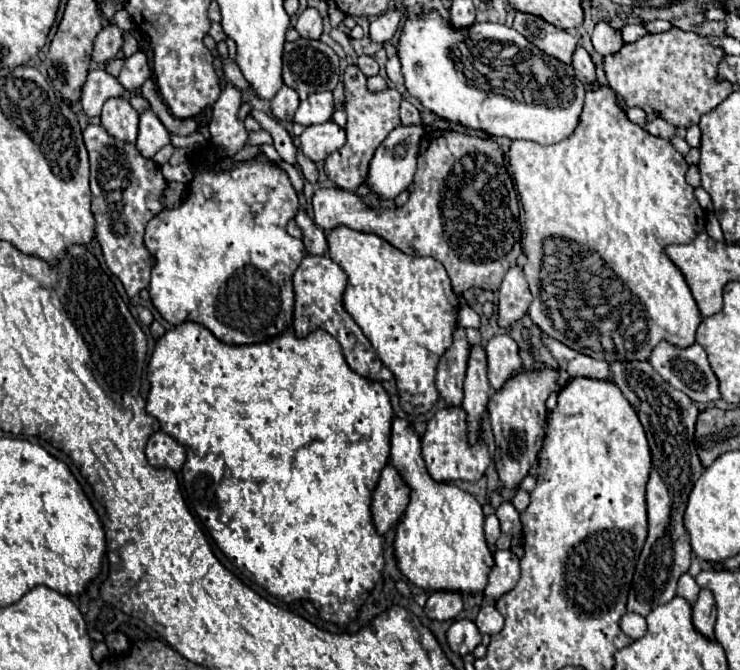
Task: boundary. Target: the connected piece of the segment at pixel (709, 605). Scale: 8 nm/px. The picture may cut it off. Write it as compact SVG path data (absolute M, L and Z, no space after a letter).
M701 590L695 606L693 606L693 624L699 634L713 640L713 626L715 626L715 600L709 590Z

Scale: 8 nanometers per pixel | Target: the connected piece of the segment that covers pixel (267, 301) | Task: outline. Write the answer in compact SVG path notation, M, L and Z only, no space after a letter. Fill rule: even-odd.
M227 84L213 104L213 114L209 120L211 142L201 152L193 154L195 176L189 182L189 196L179 208L163 210L149 220L145 230L145 248L155 258L149 294L155 308L167 322L181 324L185 320L193 320L207 326L227 344L255 344L281 334L293 324L291 278L307 250L301 240L287 234L287 222L297 214L297 194L287 172L283 172L279 164L259 152L251 160L235 162L231 170L215 172L215 152L231 152L231 156L235 156L249 140L249 132L237 118L239 106L241 90ZM253 204L259 204L261 210L253 212Z

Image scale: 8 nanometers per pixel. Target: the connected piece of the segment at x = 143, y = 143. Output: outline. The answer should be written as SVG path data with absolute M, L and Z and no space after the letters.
M151 110L143 112L139 116L139 134L135 140L141 156L151 160L165 144L169 144L169 132L161 124L161 120Z

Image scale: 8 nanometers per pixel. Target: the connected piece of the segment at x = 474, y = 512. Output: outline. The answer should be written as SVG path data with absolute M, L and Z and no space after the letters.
M394 418L390 436L389 464L409 486L409 504L395 528L395 560L411 584L425 590L483 592L493 566L493 556L483 534L481 504L449 482L433 480L423 464L419 436L402 418Z

